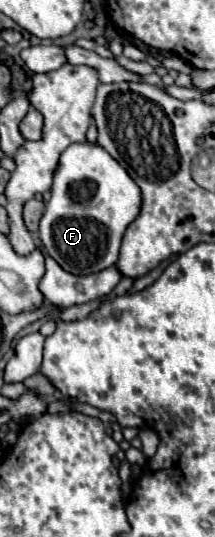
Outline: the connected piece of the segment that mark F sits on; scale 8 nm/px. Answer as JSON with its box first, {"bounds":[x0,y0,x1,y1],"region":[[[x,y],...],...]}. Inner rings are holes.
{"bounds":[39,143,141,275],"region":[[[75,143],[61,153],[53,195],[39,221],[39,239],[51,259],[73,275],[99,273],[119,259],[127,225],[139,215],[141,191],[129,173],[99,145]]]}

